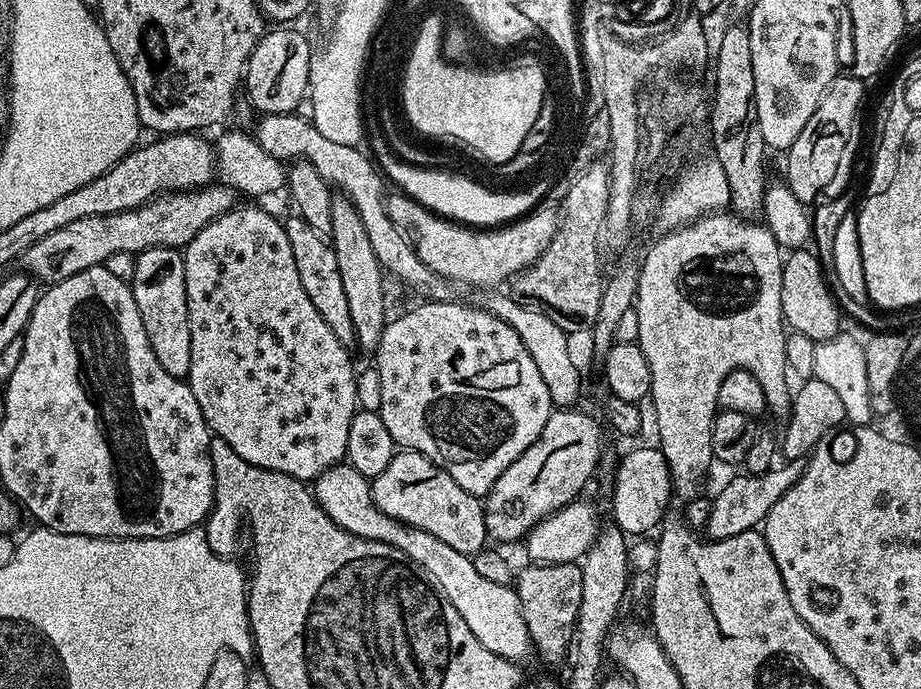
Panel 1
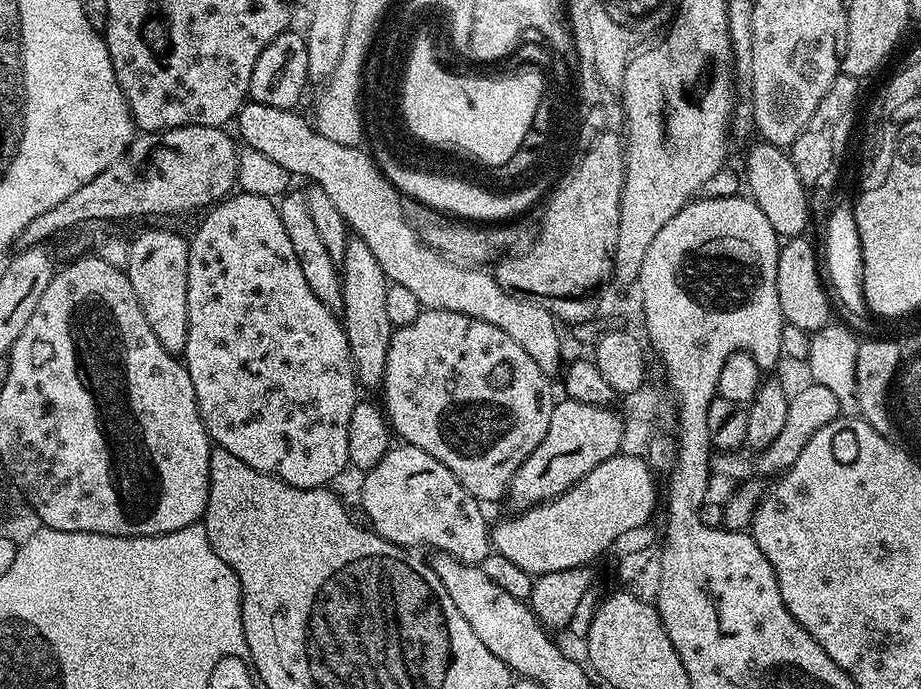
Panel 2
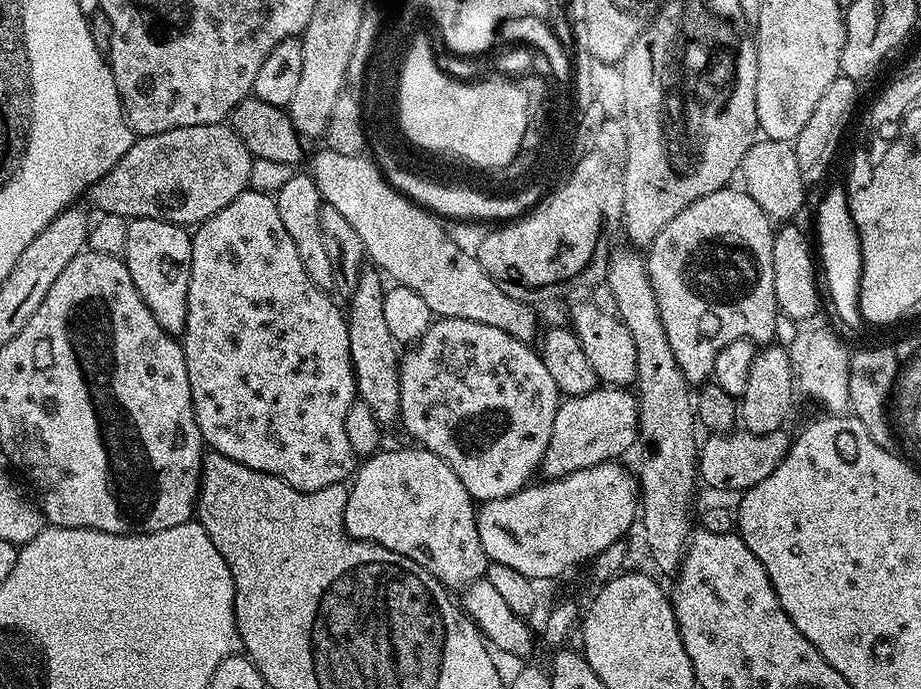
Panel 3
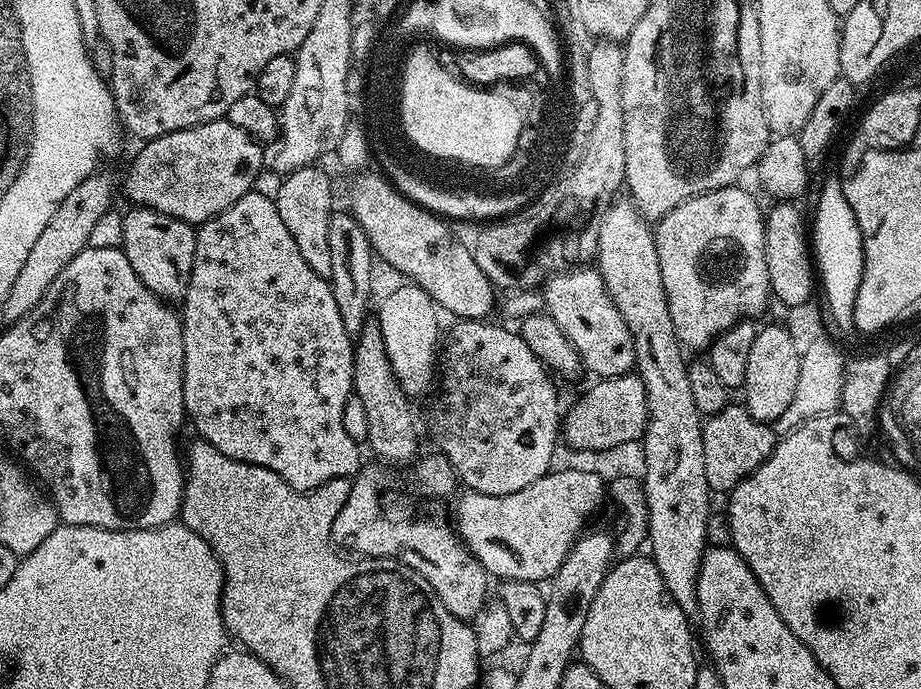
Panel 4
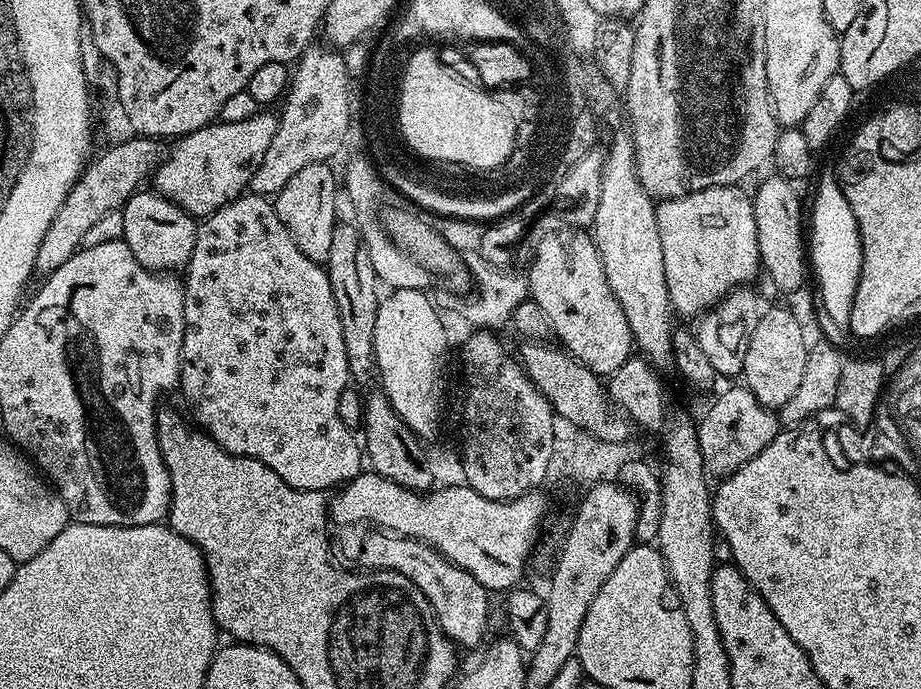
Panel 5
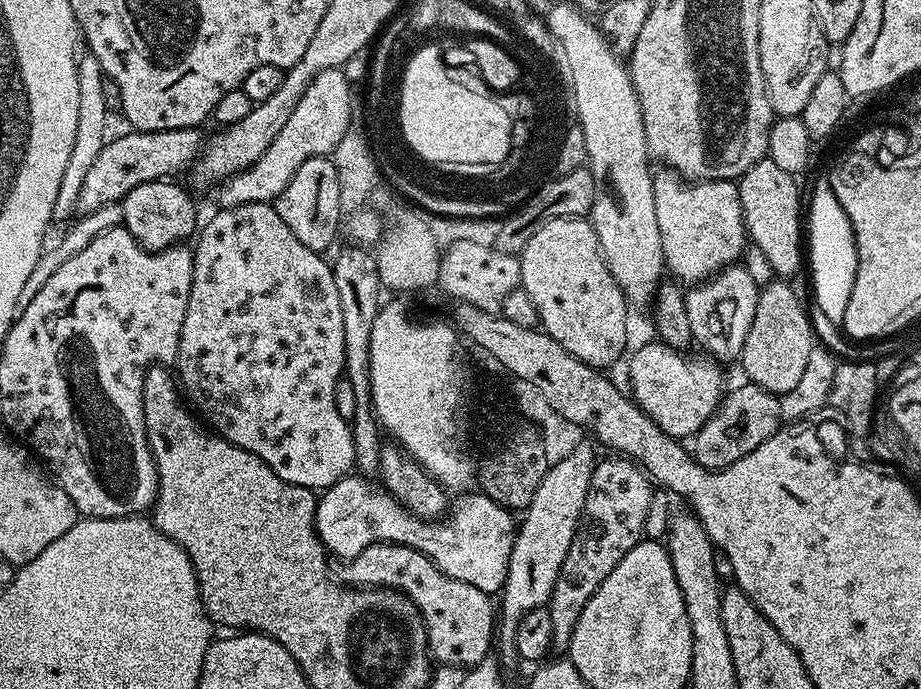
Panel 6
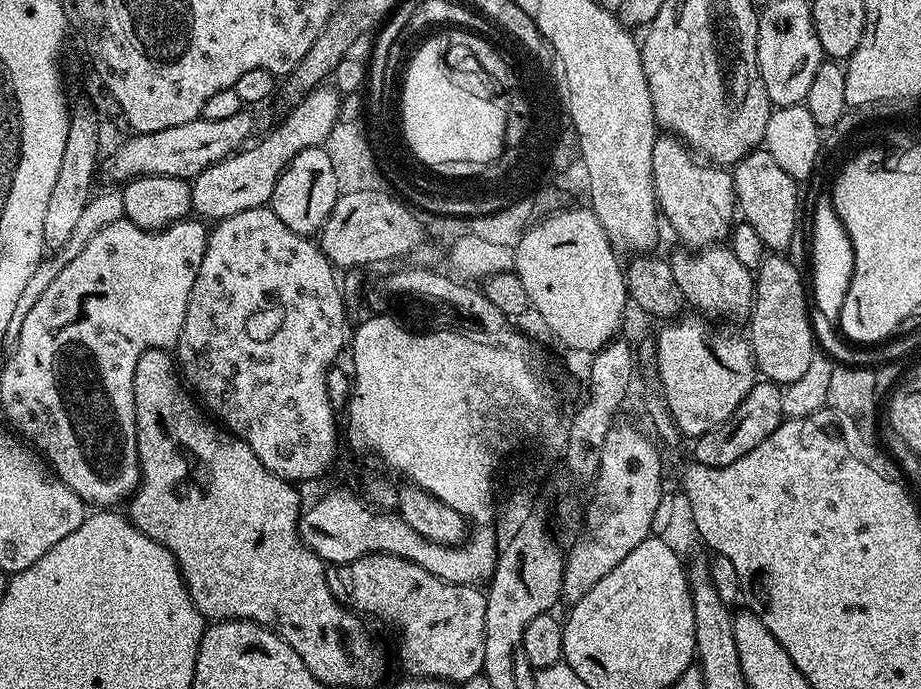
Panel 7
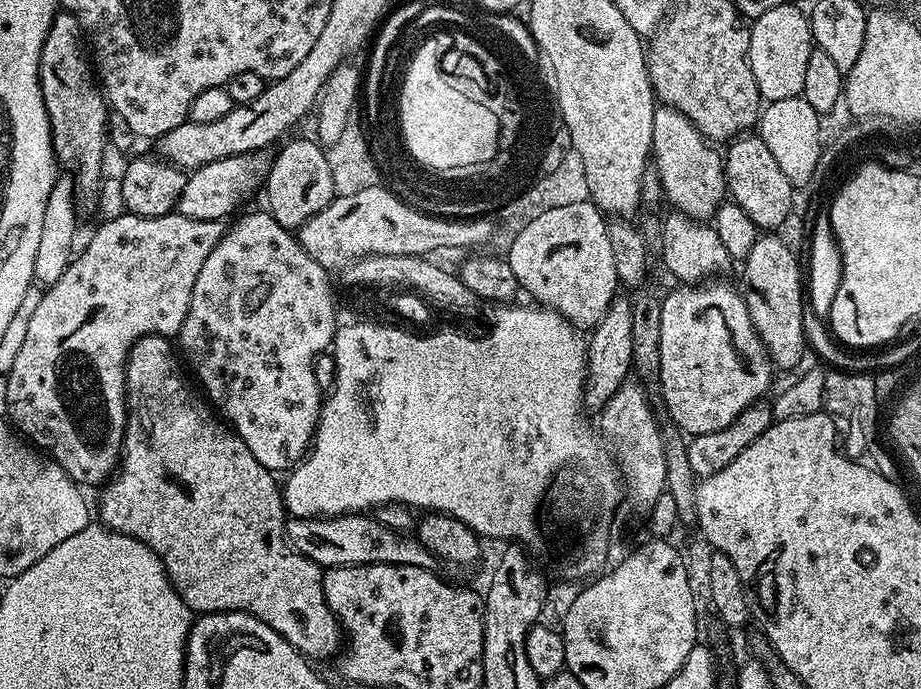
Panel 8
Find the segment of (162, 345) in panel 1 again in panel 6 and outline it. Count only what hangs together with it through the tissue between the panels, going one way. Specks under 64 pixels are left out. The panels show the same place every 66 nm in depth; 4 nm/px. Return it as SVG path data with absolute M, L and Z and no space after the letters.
M168 178L142 182L134 186L134 190L130 190L130 194L126 194L121 203L123 227L148 252L172 248L175 244L187 241L187 236L191 237L197 231L196 204L192 201L191 194L176 183L180 182L173 182Z

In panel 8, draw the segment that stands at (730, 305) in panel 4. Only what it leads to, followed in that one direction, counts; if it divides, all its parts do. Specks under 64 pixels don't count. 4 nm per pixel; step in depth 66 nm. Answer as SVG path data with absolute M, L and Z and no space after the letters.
M657 107L654 114L652 156L655 171L660 173L664 187L664 200L672 203L679 215L693 222L708 222L726 200L724 162L721 153L716 153L704 135L676 108Z

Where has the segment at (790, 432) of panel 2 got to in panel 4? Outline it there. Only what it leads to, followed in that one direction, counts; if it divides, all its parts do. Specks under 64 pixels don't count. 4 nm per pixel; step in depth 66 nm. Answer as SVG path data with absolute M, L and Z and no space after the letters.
M729 403L716 416L703 421L702 458L706 466L706 482L713 493L731 493L750 473L758 470L774 451L774 428L772 424L763 424L739 403Z

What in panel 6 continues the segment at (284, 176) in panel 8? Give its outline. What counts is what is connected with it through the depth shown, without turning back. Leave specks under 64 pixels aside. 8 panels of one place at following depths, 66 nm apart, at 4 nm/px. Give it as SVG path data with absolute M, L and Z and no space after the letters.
M327 156L310 158L298 166L294 178L290 178L290 184L286 190L274 202L278 218L290 226L294 238L302 242L302 246L310 246L310 250L321 254L327 253L327 248L336 240L336 231L341 231L342 216L340 220L340 204L342 197L338 186L338 174L331 159Z

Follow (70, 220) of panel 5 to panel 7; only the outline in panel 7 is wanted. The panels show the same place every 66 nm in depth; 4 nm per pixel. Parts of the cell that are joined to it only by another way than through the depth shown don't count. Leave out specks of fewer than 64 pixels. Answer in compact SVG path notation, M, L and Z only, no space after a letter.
M242 110L231 118L221 120L201 118L182 122L182 126L170 126L167 130L129 135L120 149L106 160L106 166L112 171L112 180L127 182L136 176L169 176L191 182L198 174L202 174L202 170L214 166L234 152L239 152L253 139L252 131L256 124L248 112L251 111Z

